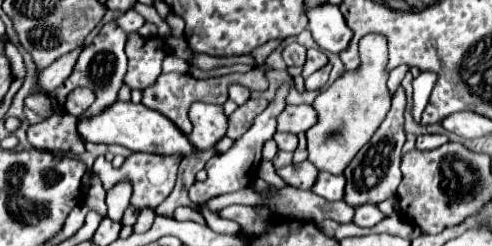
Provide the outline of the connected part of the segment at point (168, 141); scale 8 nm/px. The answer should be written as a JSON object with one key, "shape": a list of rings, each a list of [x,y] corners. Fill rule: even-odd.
{"shape":[[[117,101],[117,103],[113,103],[113,107],[107,107],[101,115],[79,121],[77,129],[85,141],[115,143],[115,145],[123,145],[123,147],[127,147],[131,151],[139,151],[139,153],[181,155],[181,157],[189,157],[189,155],[197,153],[195,147],[191,147],[189,137],[183,135],[183,131],[179,131],[179,127],[175,127],[159,111],[151,111],[149,107],[143,107],[143,103],[135,105],[131,101],[129,103]]]}

